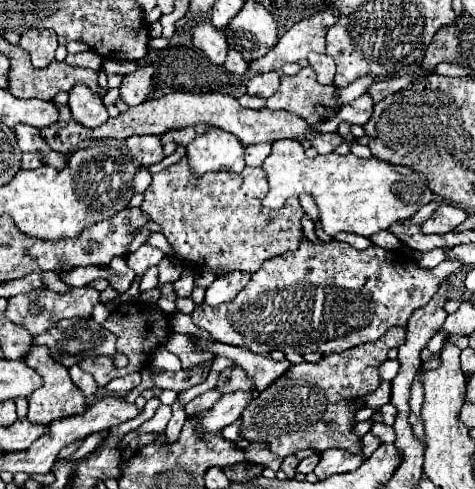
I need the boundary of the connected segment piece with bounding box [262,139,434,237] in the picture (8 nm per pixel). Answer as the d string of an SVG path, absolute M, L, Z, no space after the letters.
M294 139L276 141L262 169L266 171L270 181L270 193L264 199L266 207L280 209L288 197L312 193L320 209L324 231L332 237L340 231L370 237L382 229L388 229L396 221L410 219L422 205L430 203L434 197L424 175L408 167L392 165L376 157L362 159L352 153L328 153L310 159L306 157L304 147Z

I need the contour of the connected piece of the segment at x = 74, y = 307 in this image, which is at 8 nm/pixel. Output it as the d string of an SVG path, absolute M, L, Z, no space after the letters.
M72 287L66 295L58 295L50 289L42 289L42 291L30 291L28 295L14 295L8 299L8 309L6 309L6 317L16 323L26 327L32 335L40 335L48 329L52 329L60 319L64 317L80 317L80 319L88 319L92 313L92 307L98 303L98 291L92 287Z

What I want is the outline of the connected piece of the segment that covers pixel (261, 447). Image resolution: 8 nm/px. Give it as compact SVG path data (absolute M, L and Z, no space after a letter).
M250 443L246 449L240 447L242 451L246 451L246 461L254 461L260 463L264 467L270 467L272 471L278 471L282 465L282 459L276 457L264 443Z

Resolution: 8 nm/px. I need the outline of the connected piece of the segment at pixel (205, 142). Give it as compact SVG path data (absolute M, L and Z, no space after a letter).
M208 127L188 143L188 163L198 179L210 171L240 173L244 169L244 145L232 133Z

